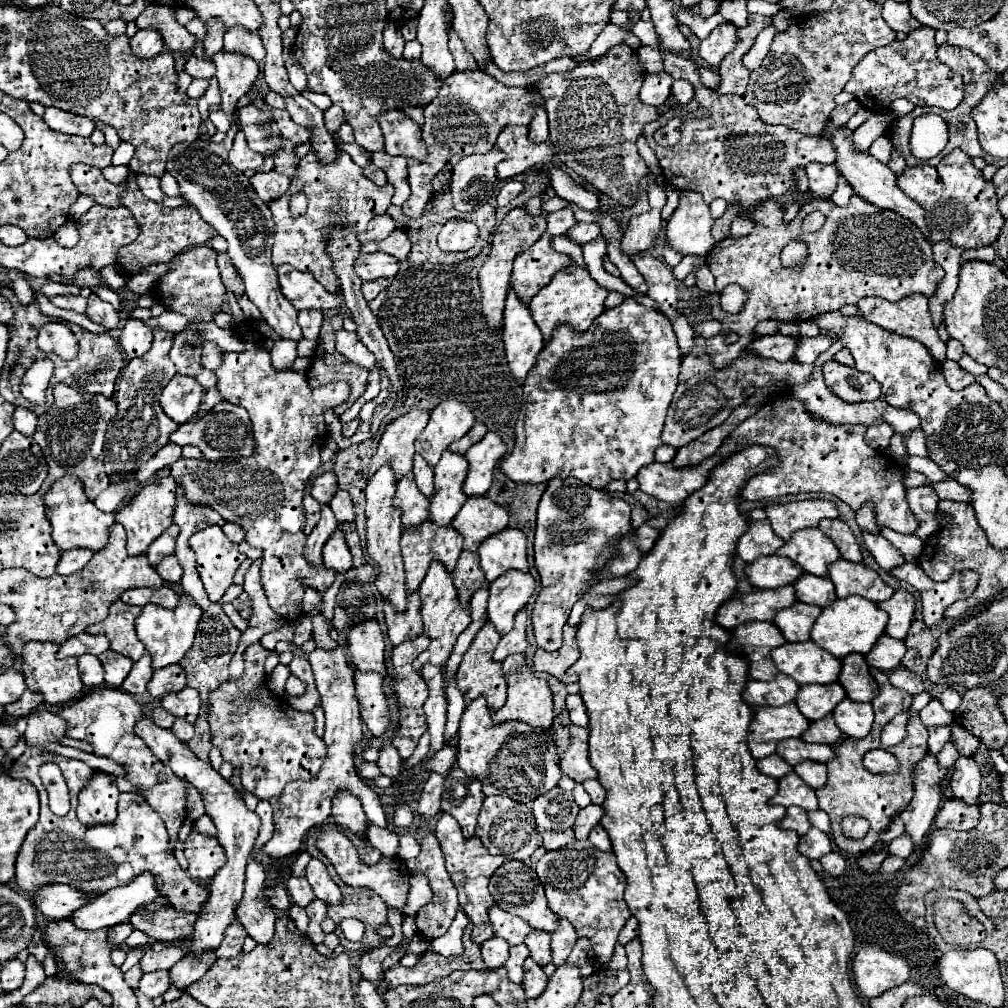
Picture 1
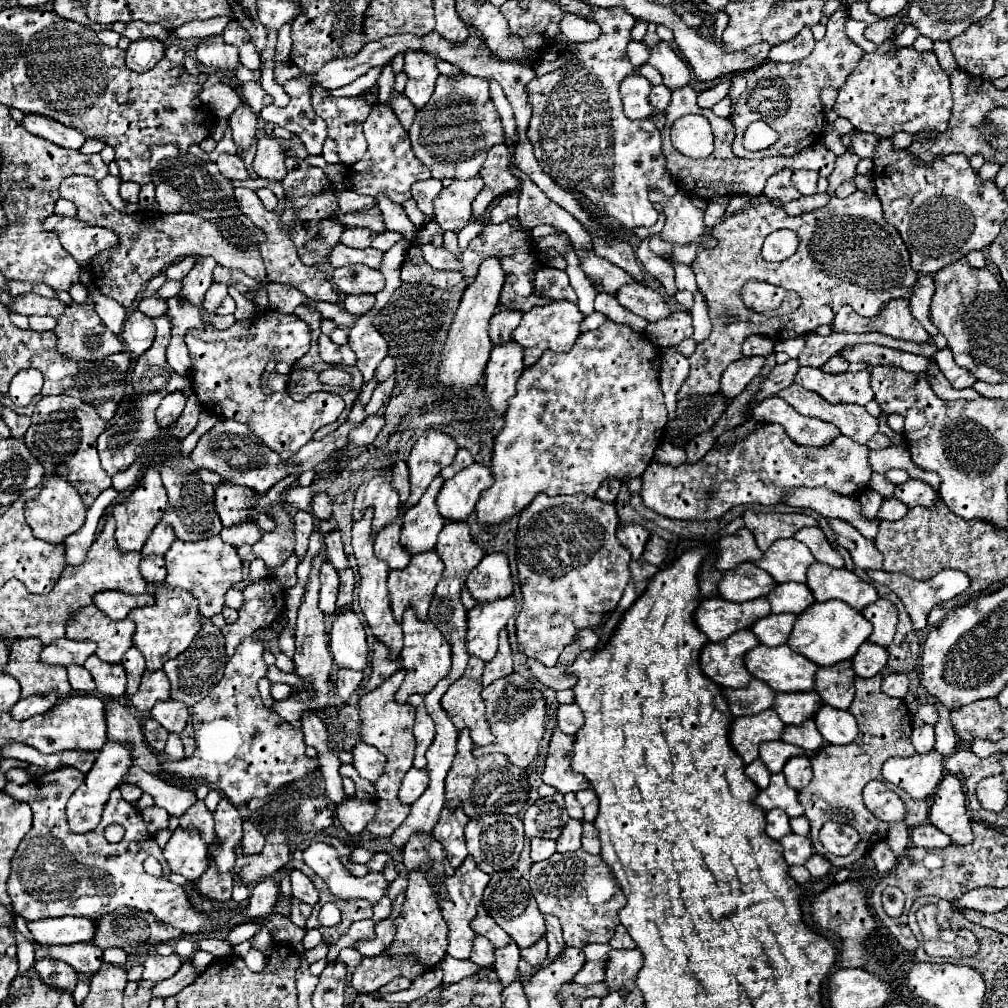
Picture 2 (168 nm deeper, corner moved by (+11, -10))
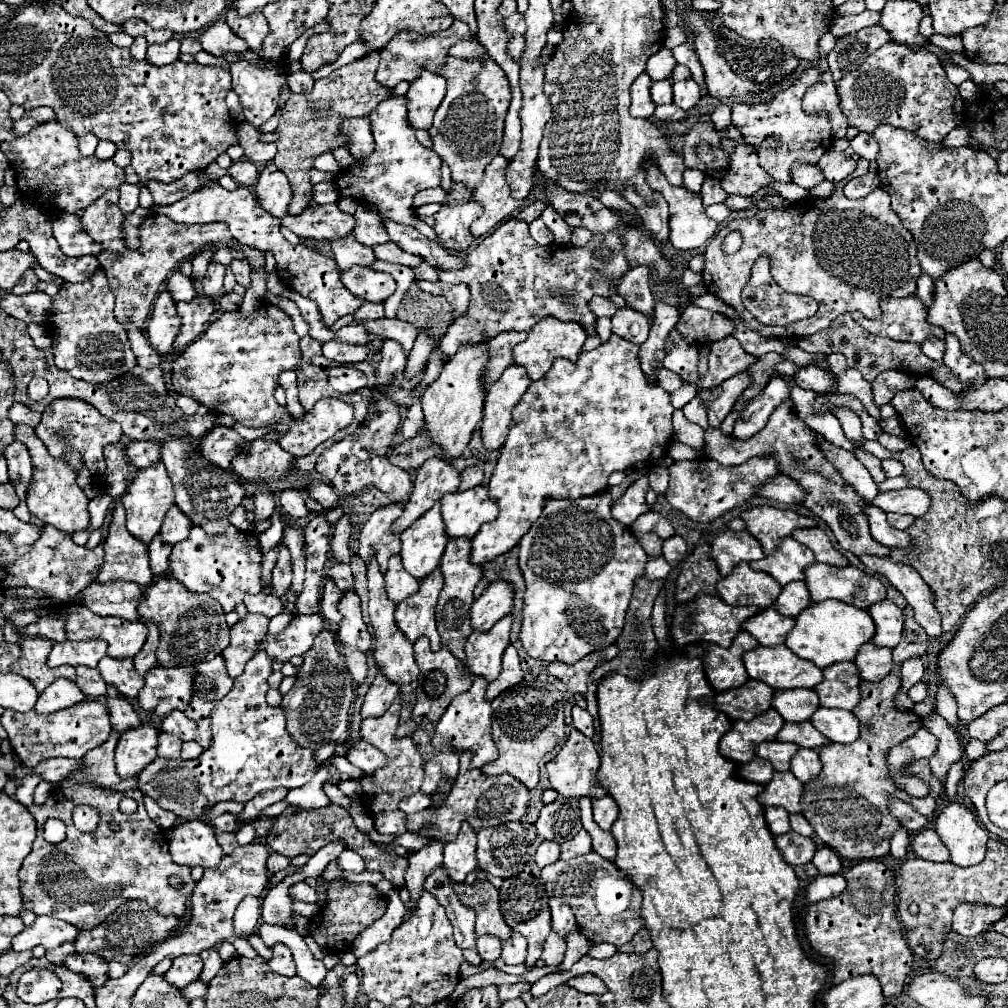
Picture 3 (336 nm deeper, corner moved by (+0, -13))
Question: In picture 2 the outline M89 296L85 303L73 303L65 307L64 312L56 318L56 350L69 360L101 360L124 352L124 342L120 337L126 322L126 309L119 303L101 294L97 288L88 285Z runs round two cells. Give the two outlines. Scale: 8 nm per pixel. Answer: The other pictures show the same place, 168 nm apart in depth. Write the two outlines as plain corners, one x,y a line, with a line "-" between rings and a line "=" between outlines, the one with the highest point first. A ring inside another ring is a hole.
88,285
89,295
92,296
92,299
95,304
95,311
99,313
101,321
109,331
114,332
116,335
122,333
124,329
124,323
126,322
126,309
122,308
119,303
107,296
101,294
97,288
=
89,295
85,303
73,303
65,307
64,312
56,318
55,336
57,337
56,350
69,360
101,360
107,356
112,356
124,352
124,342
120,335
109,331
103,324
99,313
95,311
95,304
92,296

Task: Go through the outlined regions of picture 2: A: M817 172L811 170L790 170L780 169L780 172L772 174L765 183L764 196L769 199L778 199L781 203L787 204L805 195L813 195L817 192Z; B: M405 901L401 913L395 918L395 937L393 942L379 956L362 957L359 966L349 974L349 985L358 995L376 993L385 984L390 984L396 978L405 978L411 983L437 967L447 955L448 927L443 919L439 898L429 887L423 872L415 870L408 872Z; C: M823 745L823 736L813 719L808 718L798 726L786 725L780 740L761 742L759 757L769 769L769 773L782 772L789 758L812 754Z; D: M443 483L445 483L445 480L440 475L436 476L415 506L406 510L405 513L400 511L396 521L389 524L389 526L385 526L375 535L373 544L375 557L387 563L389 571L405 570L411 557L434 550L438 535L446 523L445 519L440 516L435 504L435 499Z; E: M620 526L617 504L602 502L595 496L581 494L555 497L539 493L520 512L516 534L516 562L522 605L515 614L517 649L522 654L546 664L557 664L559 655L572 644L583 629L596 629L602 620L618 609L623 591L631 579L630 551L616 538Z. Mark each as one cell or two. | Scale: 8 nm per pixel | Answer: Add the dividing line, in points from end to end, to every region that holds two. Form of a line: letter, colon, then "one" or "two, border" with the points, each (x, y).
A: two, border (793, 170), (790, 175), (790, 181), (802, 194)
B: one
C: two, border (780, 739), (797, 745), (806, 753)
D: two, border (404, 513), (400, 518), (398, 541), (411, 556)
E: one

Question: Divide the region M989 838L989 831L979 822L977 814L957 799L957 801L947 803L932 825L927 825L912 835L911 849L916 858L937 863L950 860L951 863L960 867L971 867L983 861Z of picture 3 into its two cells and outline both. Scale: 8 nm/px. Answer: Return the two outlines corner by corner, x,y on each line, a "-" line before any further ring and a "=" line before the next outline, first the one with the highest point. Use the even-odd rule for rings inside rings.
962,801
948,802
932,826
941,843
948,847
951,863
971,867
983,861
989,831
=
932,825
913,834
911,838
911,849
916,858
926,859
937,863
950,860
949,849
941,843
939,835

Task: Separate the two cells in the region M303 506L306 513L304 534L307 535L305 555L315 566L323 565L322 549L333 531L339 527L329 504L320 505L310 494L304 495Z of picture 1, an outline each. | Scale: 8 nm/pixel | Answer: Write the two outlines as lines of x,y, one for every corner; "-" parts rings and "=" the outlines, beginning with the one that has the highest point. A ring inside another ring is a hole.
305,493
303,498
303,506
306,513
304,534
309,535
311,534
314,526
316,526
316,523
319,522
321,505
314,497
312,497
312,495
=
322,504
319,522
316,523
311,534
307,535
305,555
308,562
311,562
315,566
323,565
323,546
338,527
338,520
336,520
332,513
330,505

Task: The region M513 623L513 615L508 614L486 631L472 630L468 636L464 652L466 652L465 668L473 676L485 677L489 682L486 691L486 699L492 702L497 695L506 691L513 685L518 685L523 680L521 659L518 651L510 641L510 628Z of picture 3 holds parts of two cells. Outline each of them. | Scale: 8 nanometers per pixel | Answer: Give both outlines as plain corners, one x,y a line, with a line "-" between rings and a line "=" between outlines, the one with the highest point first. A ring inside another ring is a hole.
508,614
486,631
472,630
468,636
465,668
473,676
485,677
488,682
500,675
504,650
511,644
510,628
513,615
=
508,644
504,650
500,675
497,675
496,680
489,682
487,687
487,701
492,702
492,699
495,699
497,695
513,685
518,685
522,680
523,672
519,653
514,645

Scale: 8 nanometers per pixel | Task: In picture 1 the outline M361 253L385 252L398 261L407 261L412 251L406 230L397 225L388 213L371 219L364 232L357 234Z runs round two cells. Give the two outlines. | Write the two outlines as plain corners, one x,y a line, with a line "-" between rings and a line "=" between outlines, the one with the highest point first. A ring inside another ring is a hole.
388,213
378,215
371,219
364,232
357,234
357,240
360,241
360,245
364,245
368,242
377,242
379,239
386,239
394,233
397,226
394,218
=
399,226
388,238
361,245
361,253
385,252
392,255
393,258
398,259
398,261
407,261
407,256
411,251
412,248
408,234
406,234
404,228

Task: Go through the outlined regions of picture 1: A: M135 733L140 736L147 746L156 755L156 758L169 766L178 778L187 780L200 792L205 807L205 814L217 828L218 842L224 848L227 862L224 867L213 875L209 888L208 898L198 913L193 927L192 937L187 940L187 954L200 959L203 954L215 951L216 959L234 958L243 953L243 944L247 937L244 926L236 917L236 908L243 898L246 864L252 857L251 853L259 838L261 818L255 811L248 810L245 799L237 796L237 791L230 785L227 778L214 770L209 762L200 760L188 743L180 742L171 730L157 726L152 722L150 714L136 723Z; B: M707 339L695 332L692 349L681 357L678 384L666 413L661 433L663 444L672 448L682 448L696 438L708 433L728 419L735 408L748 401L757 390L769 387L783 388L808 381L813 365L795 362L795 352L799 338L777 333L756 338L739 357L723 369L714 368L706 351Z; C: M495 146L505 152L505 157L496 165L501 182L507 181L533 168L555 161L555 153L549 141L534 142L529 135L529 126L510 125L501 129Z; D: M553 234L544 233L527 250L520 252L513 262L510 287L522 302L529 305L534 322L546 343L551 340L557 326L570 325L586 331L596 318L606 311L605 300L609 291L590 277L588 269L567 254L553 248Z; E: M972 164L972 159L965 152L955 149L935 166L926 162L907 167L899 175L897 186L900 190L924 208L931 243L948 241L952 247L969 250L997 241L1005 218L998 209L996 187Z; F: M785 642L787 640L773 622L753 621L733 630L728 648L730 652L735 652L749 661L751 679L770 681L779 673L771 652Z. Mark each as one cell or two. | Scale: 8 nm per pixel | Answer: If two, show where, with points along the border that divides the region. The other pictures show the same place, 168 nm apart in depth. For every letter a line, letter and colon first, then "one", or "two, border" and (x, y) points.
A: two, border (236, 920), (227, 927), (223, 939), (215, 948), (215, 951)
B: two, border (746, 350), (777, 361), (793, 360)
C: one
D: two, border (571, 259), (570, 263), (562, 268), (528, 304)
E: one
F: one

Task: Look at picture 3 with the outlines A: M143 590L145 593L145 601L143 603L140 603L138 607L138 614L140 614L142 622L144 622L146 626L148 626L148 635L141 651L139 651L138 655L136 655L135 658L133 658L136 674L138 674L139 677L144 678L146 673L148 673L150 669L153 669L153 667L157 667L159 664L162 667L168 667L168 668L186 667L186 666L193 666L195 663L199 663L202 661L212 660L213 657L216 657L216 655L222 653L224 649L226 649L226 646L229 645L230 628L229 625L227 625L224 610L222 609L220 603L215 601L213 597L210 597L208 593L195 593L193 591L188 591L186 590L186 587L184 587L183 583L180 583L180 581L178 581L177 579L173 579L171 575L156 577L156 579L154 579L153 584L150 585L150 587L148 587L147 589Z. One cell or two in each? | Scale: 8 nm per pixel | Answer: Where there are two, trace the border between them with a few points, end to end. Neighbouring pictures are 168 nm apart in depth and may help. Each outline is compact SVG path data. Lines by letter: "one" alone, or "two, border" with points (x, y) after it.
A: two, border (141, 619), (144, 618), (150, 621), (158, 631), (158, 643), (154, 651), (158, 664)

